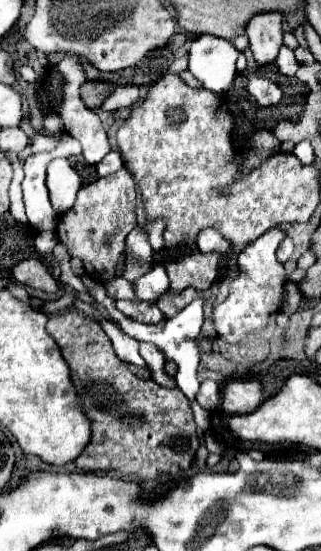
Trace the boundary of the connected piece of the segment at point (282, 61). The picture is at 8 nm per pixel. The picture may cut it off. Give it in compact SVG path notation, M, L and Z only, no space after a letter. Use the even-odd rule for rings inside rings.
M282 45L280 51L278 51L276 65L278 65L278 69L280 69L282 75L294 75L296 69L298 69L298 61L294 59L294 51L290 47Z

